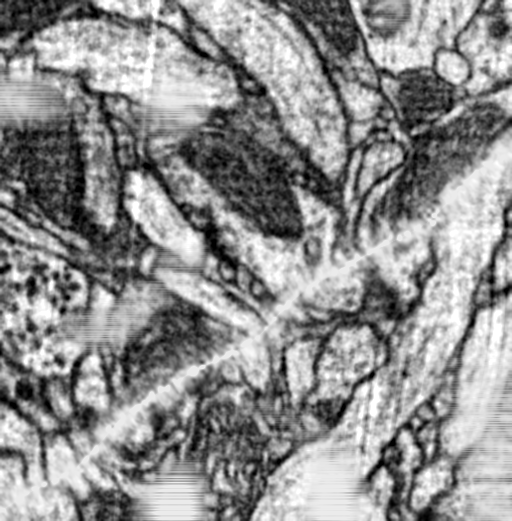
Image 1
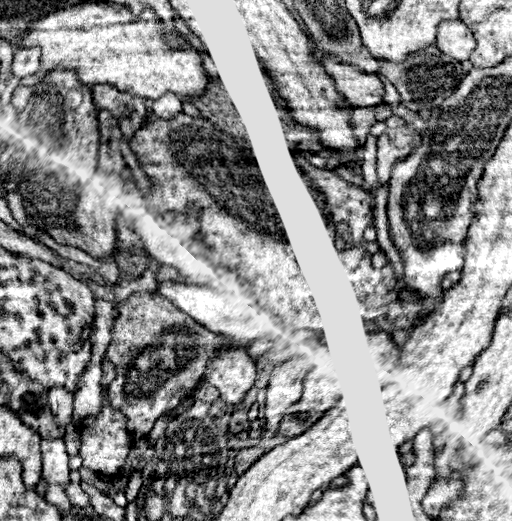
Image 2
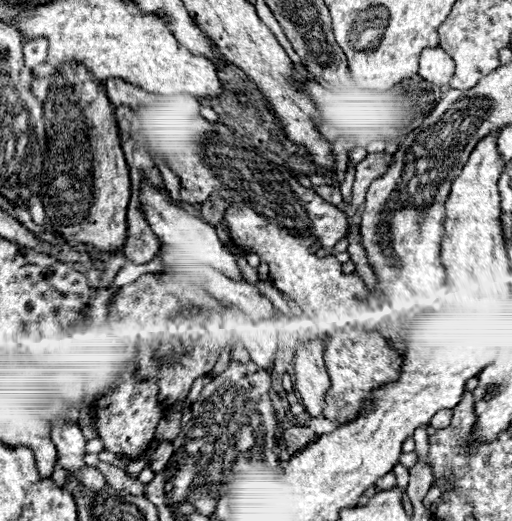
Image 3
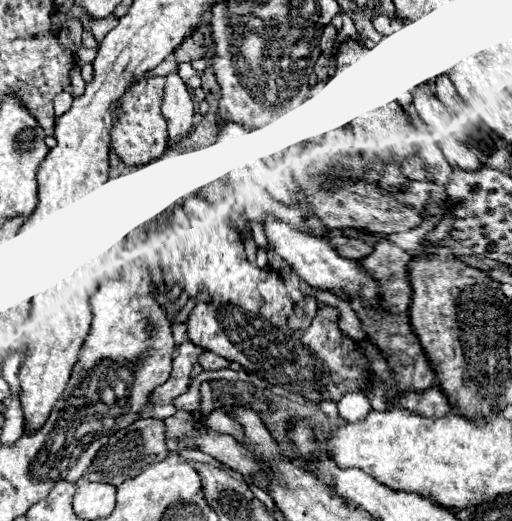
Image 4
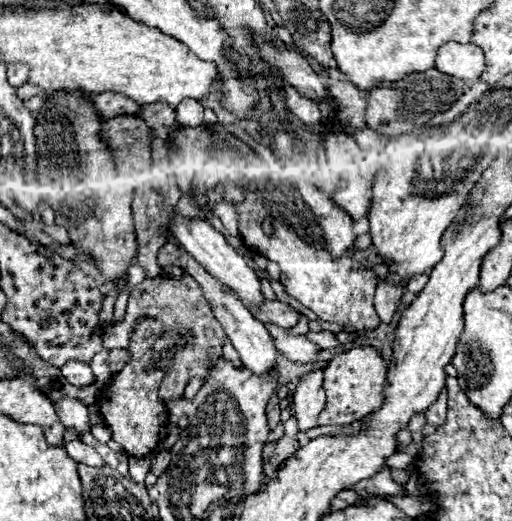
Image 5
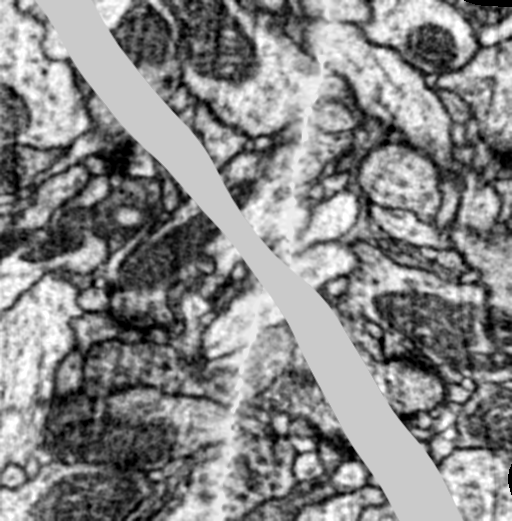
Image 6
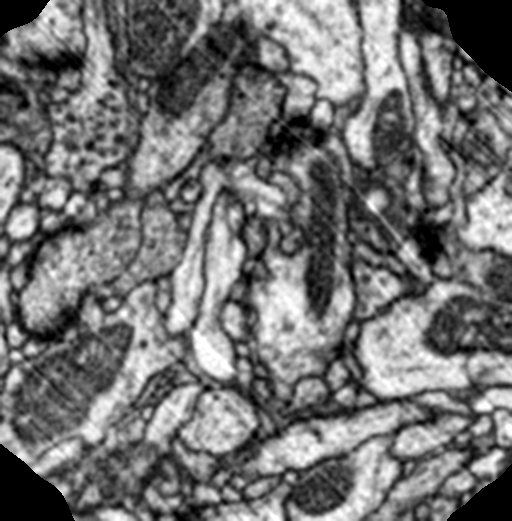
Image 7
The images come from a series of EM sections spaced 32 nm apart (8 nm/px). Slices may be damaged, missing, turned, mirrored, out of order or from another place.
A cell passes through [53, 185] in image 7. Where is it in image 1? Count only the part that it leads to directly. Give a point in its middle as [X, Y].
[59, 400]

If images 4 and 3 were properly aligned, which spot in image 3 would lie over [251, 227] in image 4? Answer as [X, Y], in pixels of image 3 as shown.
[259, 284]

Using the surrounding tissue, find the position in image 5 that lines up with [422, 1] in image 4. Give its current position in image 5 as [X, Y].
[44, 472]

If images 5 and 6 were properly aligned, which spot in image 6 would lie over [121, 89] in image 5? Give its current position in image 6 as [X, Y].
[57, 357]

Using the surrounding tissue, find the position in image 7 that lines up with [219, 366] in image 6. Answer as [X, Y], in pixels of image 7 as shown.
[207, 195]

